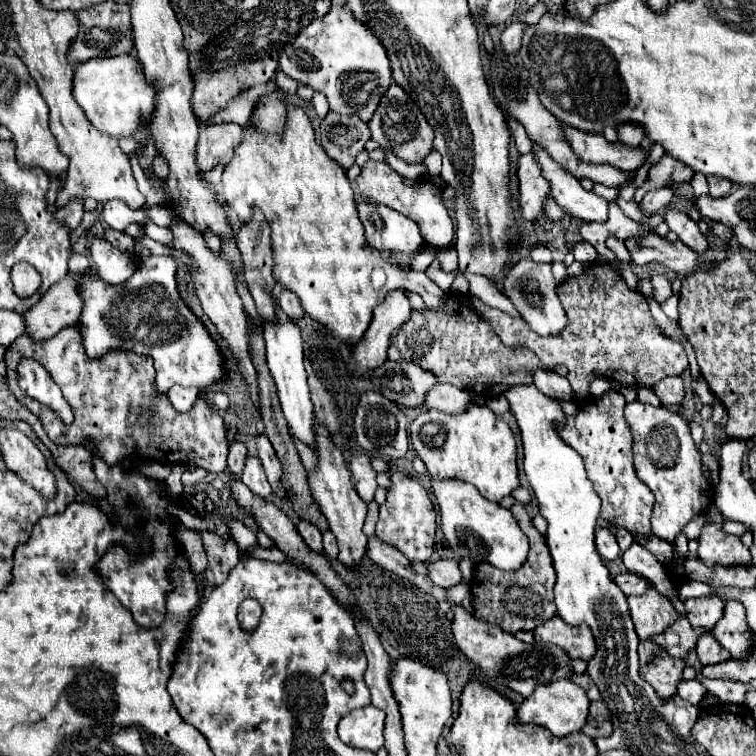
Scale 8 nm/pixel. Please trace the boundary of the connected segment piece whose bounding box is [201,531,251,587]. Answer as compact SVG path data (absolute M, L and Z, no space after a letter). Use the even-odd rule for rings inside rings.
M201 531L203 547L207 553L207 569L205 569L205 579L207 585L213 587L213 581L225 581L229 571L245 561L249 551L241 551L235 539L223 539L215 531Z

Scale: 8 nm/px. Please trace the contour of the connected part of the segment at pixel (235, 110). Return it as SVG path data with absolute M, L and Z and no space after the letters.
M272 79L267 83L251 87L247 91L246 95L237 96L230 100L227 106L210 120L206 121L206 124L235 122L239 125L244 125L249 120L255 105L254 103L257 102L258 97L262 94L269 94L277 89L279 89L279 86L275 79Z

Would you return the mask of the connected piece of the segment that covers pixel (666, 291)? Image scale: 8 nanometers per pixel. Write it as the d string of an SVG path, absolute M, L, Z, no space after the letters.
M651 269L651 285L653 285L653 297L661 303L661 301L665 301L673 291L671 291L671 281L665 277L665 275L661 275L659 271L655 271L655 269Z

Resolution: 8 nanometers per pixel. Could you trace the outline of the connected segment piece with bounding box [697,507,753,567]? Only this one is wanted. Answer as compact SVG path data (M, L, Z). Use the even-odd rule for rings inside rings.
M715 507L709 509L709 515L713 517L713 523L705 525L699 535L699 559L705 563L725 563L725 567L733 567L733 563L753 563L751 553L741 539L721 531L723 517Z

